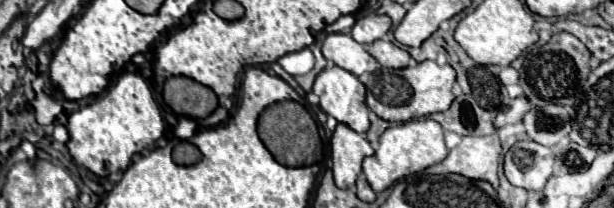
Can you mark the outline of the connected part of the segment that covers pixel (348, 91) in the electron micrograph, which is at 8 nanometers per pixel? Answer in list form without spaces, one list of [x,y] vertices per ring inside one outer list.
[[[337,65],[325,67],[313,83],[313,93],[321,99],[319,105],[327,115],[361,135],[367,133],[369,109],[365,105],[365,85],[353,73]]]

